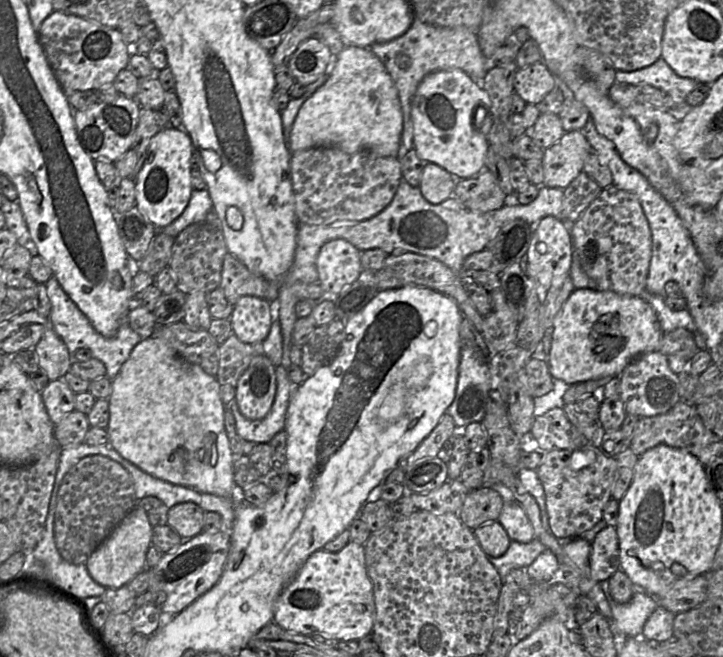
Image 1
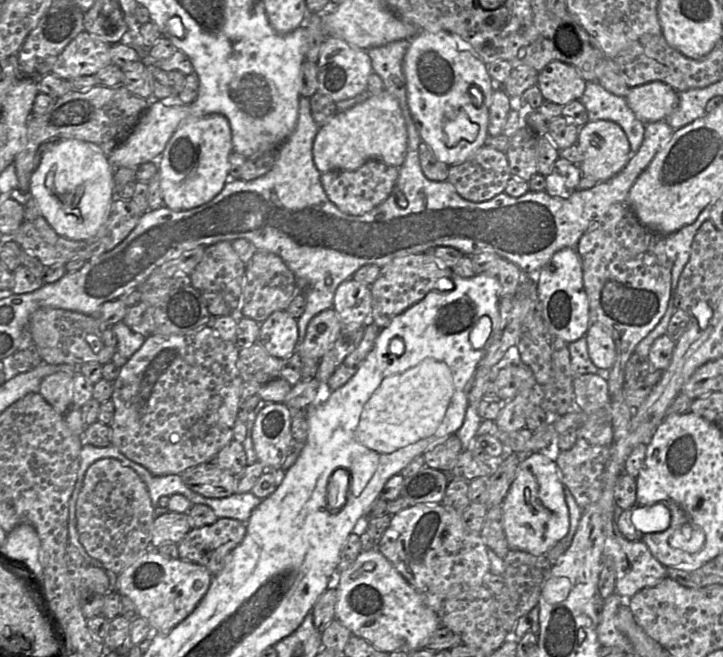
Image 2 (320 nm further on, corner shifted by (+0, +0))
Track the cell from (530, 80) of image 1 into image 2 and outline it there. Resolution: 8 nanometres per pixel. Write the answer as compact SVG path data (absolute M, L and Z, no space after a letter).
M554 60L538 72L536 85L544 100L564 106L581 98L586 81L575 67Z

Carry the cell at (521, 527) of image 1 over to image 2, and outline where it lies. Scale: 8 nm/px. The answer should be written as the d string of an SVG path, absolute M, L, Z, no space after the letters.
M532 453L522 459L502 503L503 529L510 550L545 555L567 535L570 519L564 490L557 464L548 453Z

